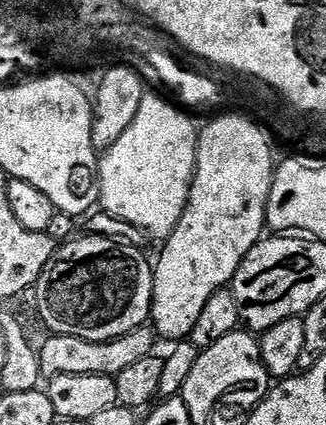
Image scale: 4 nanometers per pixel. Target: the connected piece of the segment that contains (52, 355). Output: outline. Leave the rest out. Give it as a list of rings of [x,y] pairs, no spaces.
[[[150,324],[129,331],[125,335],[115,337],[111,341],[90,341],[77,335],[61,335],[56,333],[48,336],[48,341],[38,346],[40,371],[44,378],[50,379],[57,375],[109,375],[117,376],[125,367],[139,360],[152,356],[156,352],[157,334]]]

